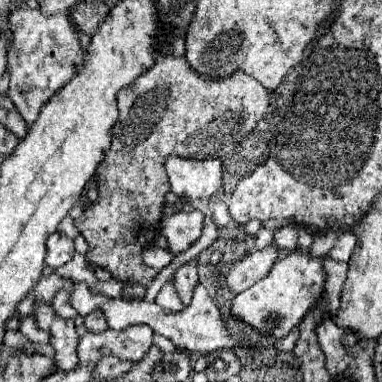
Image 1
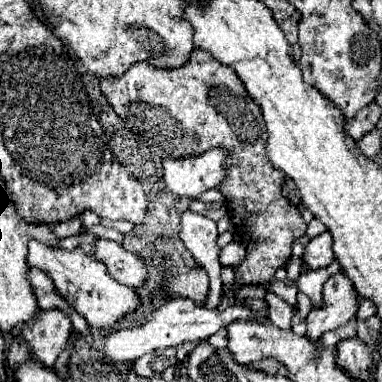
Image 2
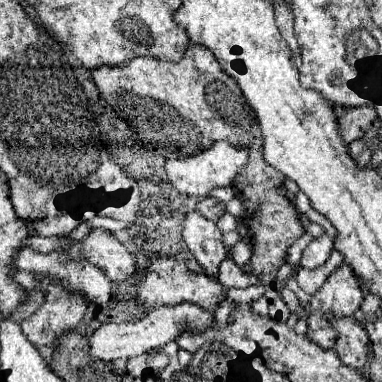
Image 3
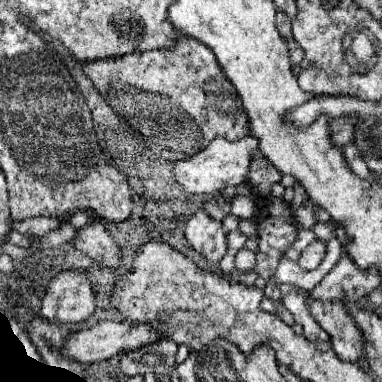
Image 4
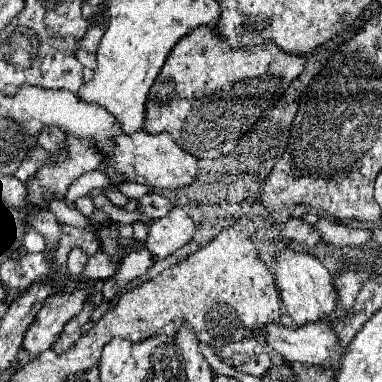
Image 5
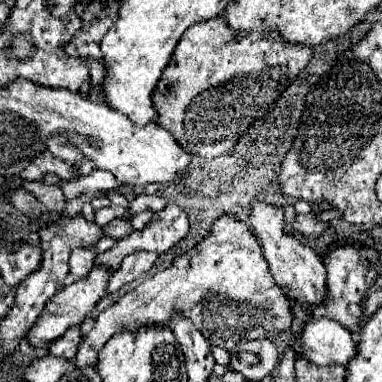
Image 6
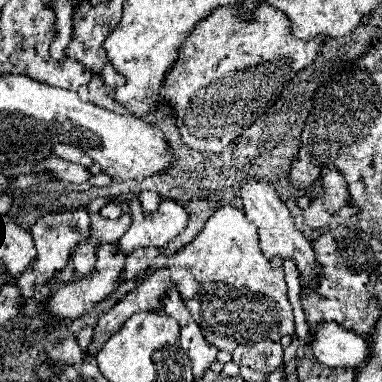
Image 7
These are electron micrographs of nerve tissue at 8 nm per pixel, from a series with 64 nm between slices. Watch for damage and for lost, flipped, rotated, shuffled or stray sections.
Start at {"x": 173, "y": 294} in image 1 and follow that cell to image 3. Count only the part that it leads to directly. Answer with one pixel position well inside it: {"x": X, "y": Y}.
{"x": 202, "y": 238}

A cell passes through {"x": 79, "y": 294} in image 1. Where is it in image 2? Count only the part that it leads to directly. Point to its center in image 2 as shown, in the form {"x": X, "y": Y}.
{"x": 179, "y": 321}

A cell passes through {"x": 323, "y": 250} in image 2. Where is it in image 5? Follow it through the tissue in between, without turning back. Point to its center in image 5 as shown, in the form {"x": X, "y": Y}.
{"x": 78, "y": 260}

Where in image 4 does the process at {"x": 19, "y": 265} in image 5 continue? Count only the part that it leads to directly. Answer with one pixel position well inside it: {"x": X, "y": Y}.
{"x": 345, "y": 281}

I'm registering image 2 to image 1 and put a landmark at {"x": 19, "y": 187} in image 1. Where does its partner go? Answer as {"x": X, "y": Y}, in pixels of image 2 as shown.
{"x": 362, "y": 187}

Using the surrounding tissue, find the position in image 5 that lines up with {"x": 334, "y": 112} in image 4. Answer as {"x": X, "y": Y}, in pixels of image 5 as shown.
{"x": 47, "y": 112}

